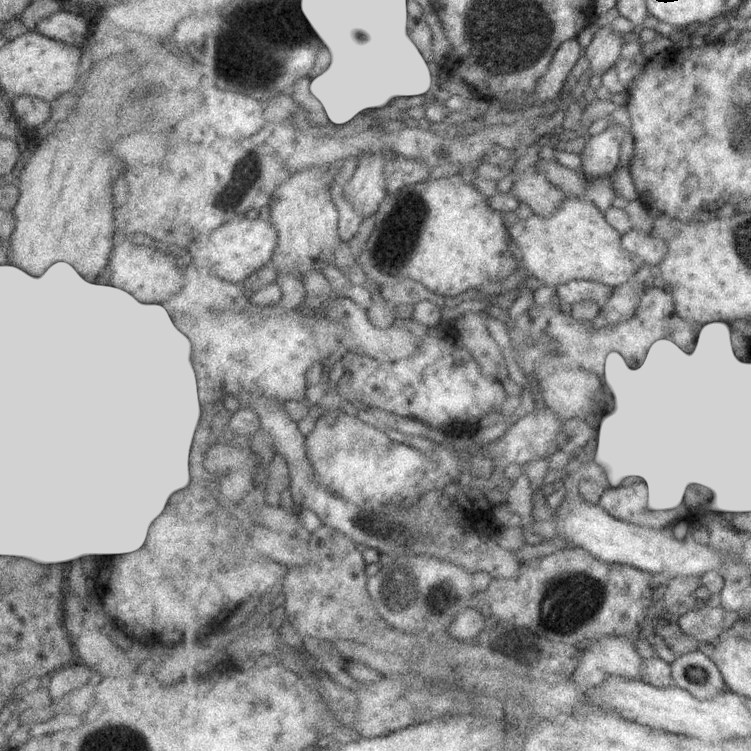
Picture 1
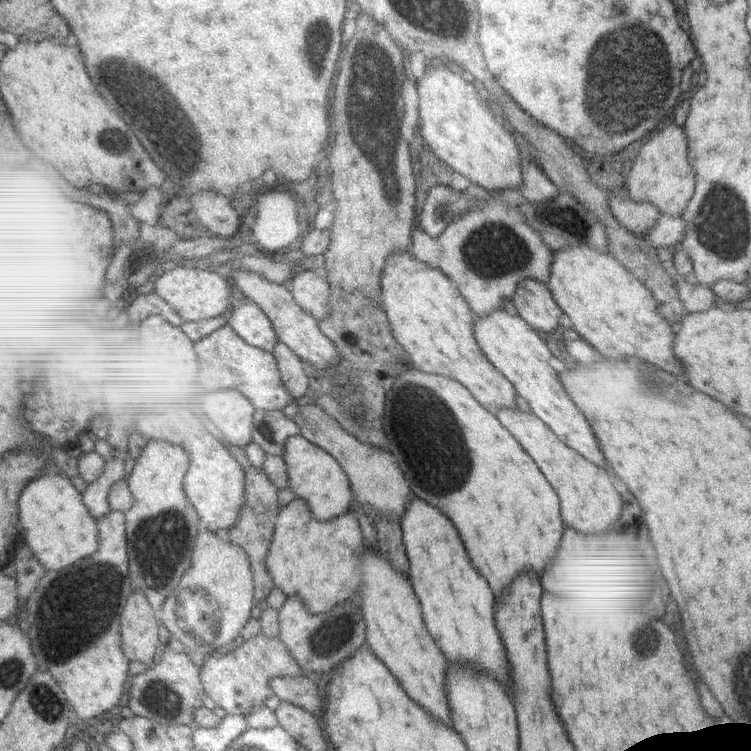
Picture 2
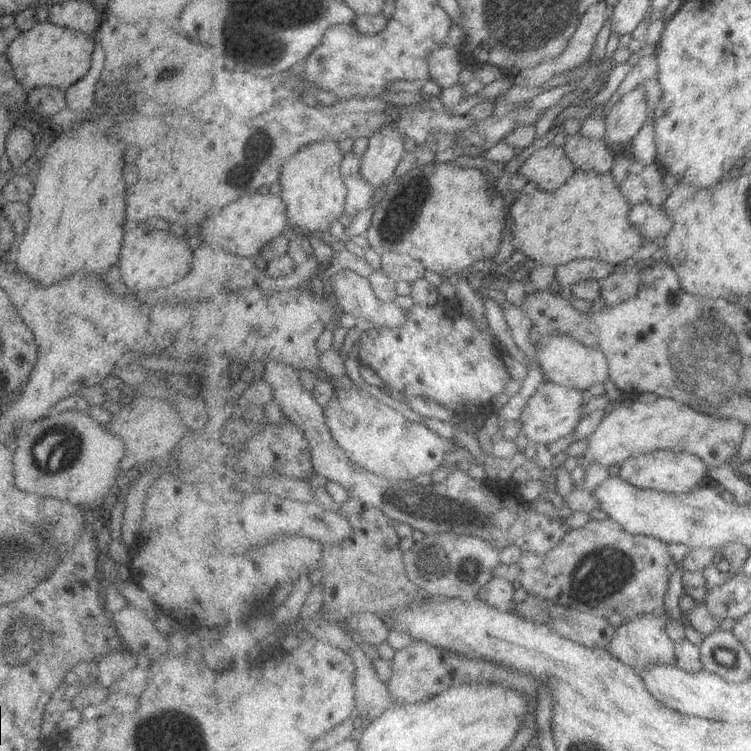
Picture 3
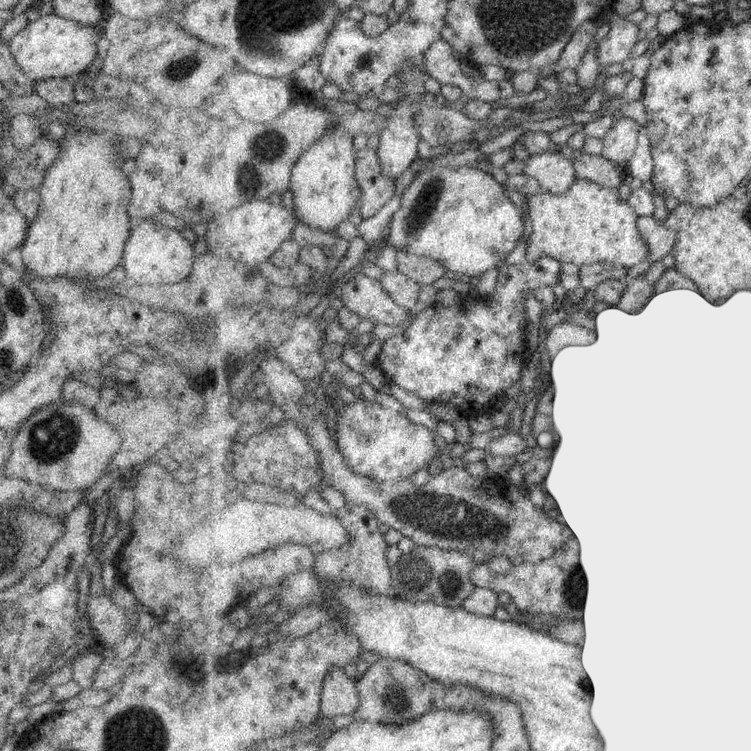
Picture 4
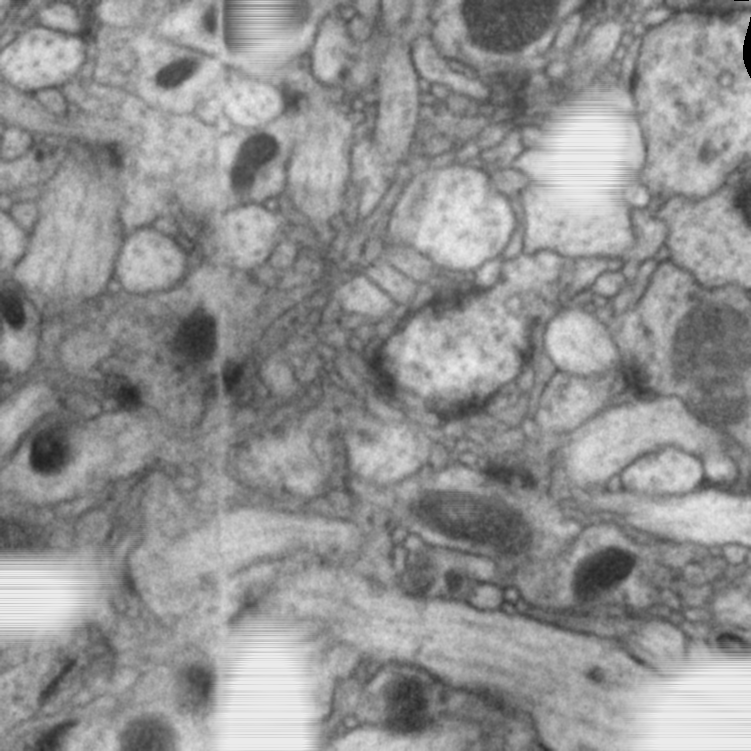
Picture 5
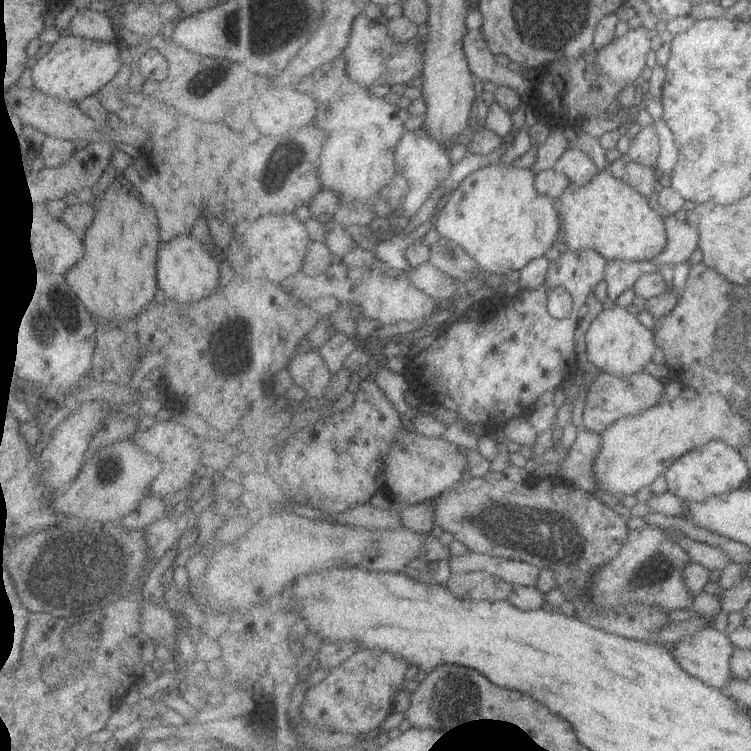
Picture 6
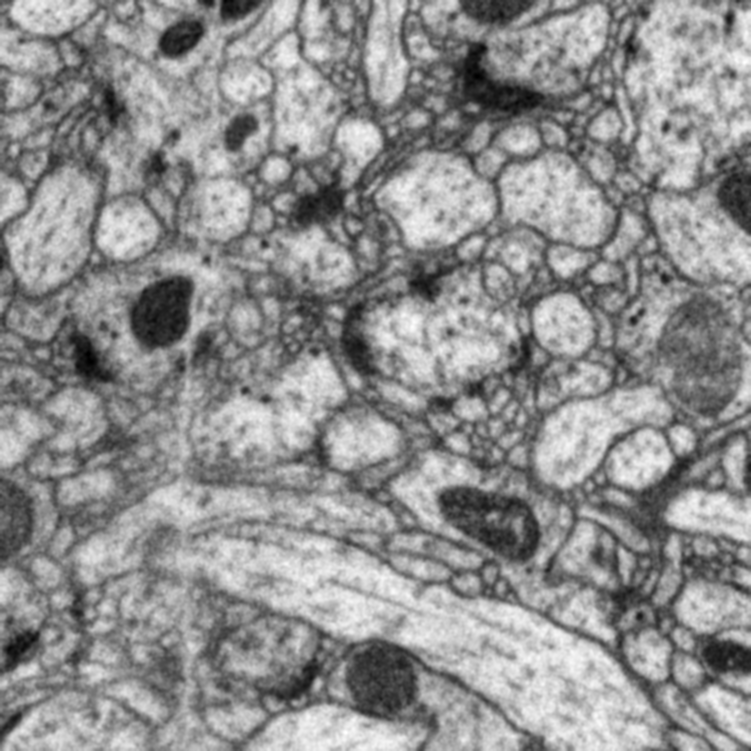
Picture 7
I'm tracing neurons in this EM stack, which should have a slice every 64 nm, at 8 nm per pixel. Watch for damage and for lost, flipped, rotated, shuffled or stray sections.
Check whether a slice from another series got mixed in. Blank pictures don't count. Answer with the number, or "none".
2

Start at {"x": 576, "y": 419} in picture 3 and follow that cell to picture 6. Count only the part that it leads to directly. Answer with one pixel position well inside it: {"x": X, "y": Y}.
{"x": 610, "y": 399}

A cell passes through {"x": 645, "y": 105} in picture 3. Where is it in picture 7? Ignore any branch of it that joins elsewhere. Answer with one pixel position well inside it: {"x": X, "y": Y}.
{"x": 607, "y": 128}

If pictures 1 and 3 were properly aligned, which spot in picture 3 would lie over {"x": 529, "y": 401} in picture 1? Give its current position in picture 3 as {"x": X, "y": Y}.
{"x": 538, "y": 382}

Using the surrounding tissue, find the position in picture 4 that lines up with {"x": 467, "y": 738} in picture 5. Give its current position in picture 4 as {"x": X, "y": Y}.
{"x": 454, "y": 741}

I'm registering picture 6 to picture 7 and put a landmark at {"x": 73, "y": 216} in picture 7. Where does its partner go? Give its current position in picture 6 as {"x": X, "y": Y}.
{"x": 131, "y": 261}

